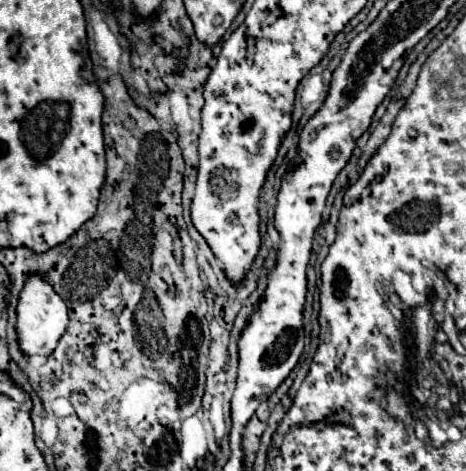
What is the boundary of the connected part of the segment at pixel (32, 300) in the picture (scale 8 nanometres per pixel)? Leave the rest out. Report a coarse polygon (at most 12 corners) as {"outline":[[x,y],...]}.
{"outline":[[44,274],[20,294],[16,330],[26,356],[52,354],[68,306]]}

